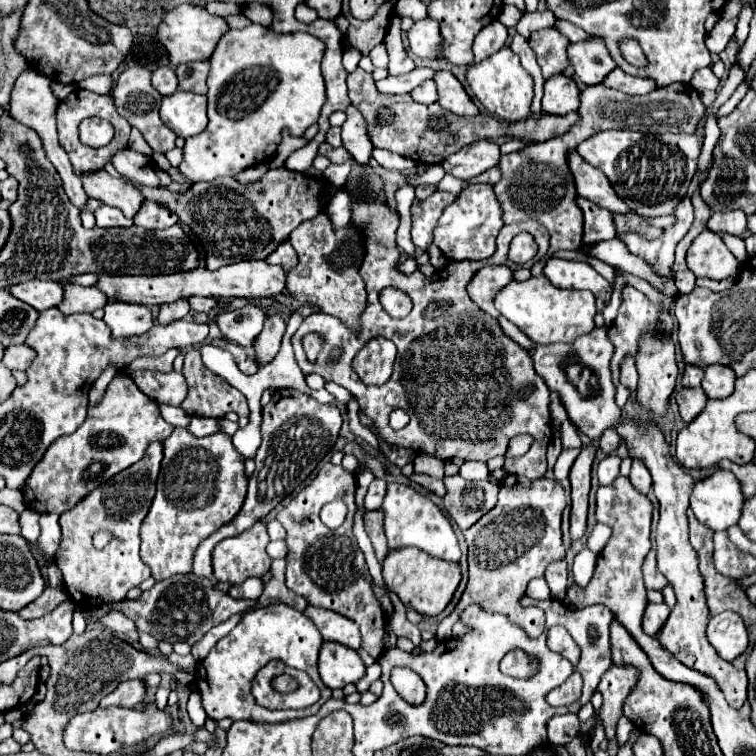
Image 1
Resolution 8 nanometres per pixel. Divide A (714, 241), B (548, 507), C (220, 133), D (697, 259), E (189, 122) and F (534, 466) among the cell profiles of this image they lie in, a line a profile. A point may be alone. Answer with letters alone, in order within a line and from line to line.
A D
B
C
E
F

